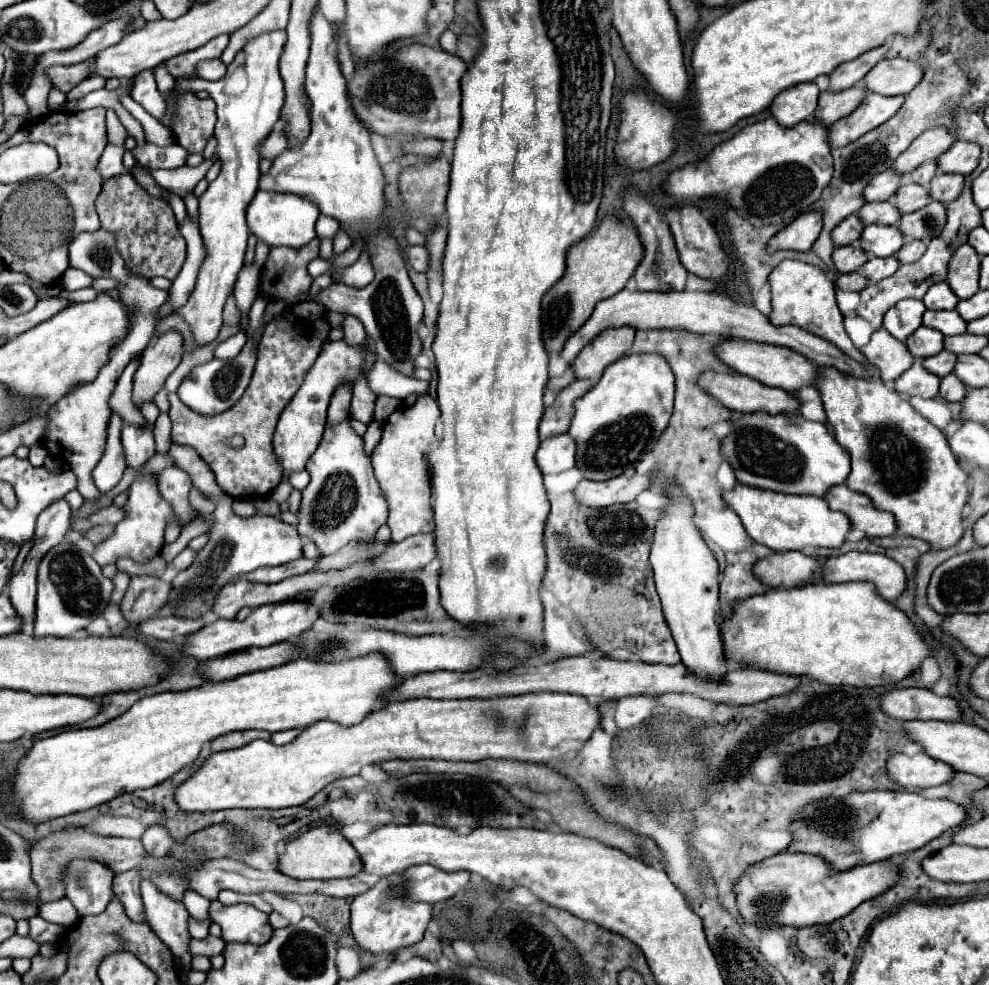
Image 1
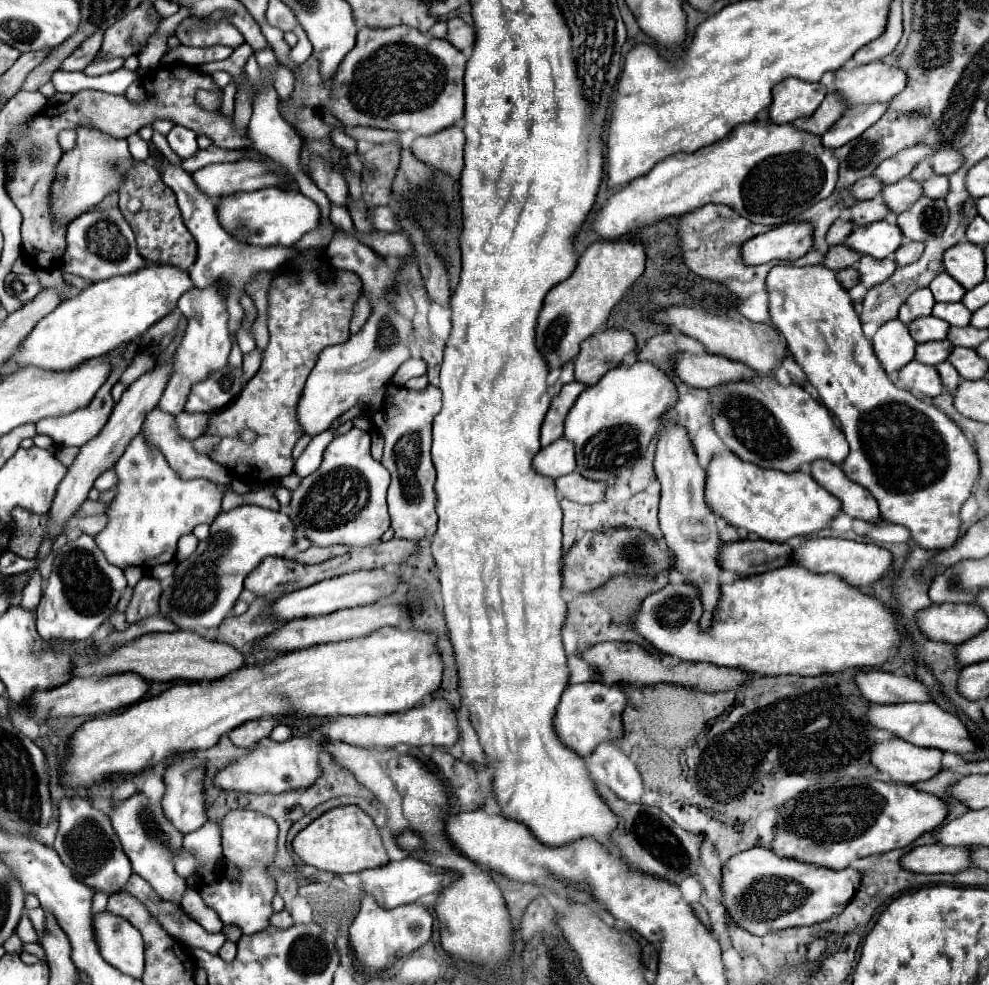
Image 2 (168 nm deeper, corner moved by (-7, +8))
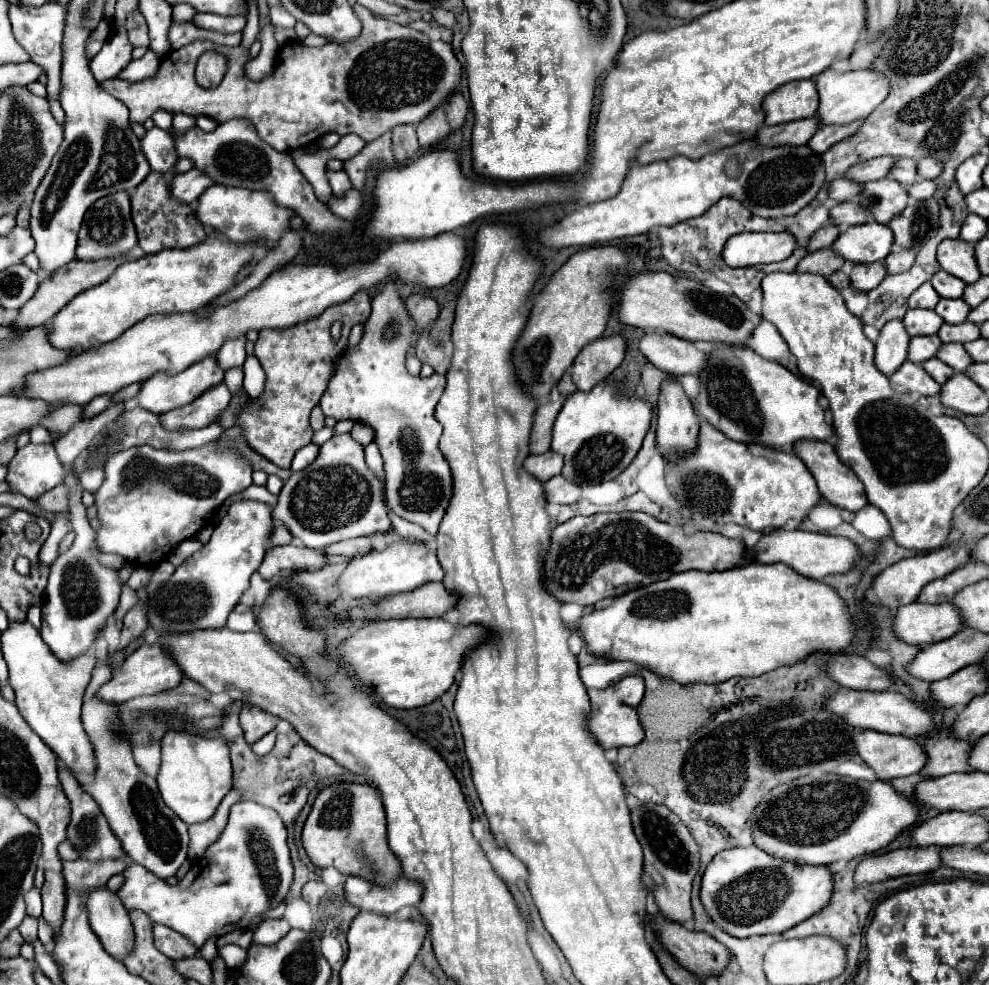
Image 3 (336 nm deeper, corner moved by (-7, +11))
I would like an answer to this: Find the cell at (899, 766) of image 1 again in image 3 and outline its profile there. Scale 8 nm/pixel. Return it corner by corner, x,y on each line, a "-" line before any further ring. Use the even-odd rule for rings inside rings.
862,730
854,734
852,742
858,756
874,768
880,780
918,774
926,764
926,752
914,738

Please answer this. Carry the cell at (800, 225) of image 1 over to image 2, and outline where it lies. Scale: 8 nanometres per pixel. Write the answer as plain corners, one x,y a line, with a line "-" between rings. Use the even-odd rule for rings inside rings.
790,221
770,229
742,247
744,263
762,265
772,259
798,259
812,249
814,227
806,221

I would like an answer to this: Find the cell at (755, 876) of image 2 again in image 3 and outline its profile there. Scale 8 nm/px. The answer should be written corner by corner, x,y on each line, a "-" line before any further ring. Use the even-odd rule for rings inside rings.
756,846
716,854
700,886
700,900
708,916
736,938
786,932
824,908
828,896
832,896
832,874
826,866
790,864
768,856

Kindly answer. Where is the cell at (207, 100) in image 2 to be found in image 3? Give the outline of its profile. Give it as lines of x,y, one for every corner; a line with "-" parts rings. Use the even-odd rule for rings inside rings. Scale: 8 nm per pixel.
204,52
198,58
198,66
196,66
196,82
204,88
216,88
216,84
222,82
224,74
228,68
228,60
218,54
218,52

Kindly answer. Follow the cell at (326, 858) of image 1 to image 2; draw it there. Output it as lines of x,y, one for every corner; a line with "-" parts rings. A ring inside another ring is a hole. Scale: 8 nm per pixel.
356,805
336,807
336,809
320,815
316,821
312,821
306,829
302,829
294,837
292,849
306,865
312,865
316,869
330,871
336,875
364,871
364,869
372,869
372,867
388,863
388,855
386,855
386,849
382,845
378,831
376,831
376,825

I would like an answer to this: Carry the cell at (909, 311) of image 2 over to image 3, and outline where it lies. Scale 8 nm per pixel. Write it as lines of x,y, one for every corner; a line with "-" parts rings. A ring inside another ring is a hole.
926,282
918,290
912,292
908,304
910,304
910,308
934,308
938,304
938,300
940,300
938,292
932,288
930,282

